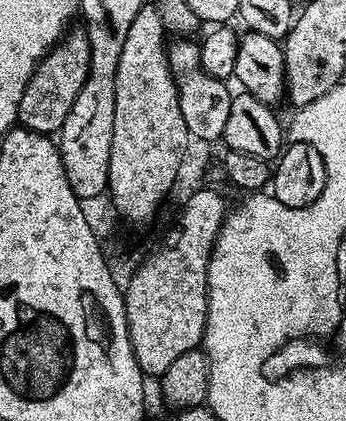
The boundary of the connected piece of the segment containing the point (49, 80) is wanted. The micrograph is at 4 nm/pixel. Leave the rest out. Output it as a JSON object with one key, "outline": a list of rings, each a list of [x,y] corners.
{"outline":[[[68,31],[36,66],[35,73],[25,86],[25,94],[21,94],[17,120],[22,127],[34,132],[55,134],[65,122],[65,118],[69,118],[69,110],[73,110],[73,98],[77,98],[81,86],[85,86],[85,78],[89,74],[87,33],[78,31]]]}

